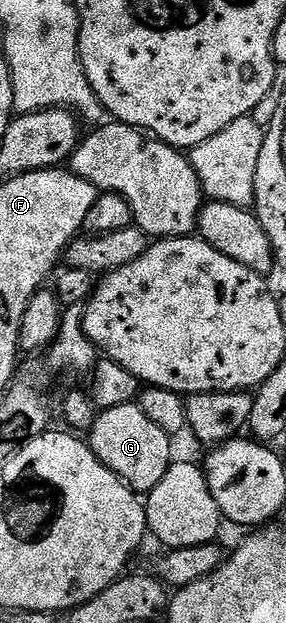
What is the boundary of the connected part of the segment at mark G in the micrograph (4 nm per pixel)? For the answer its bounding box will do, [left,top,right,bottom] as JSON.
[88,402,172,496]

